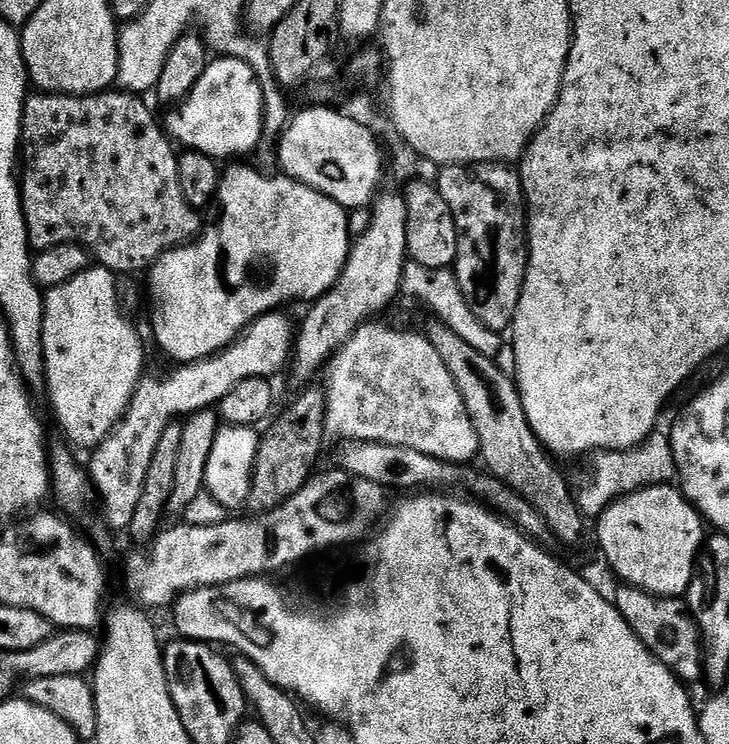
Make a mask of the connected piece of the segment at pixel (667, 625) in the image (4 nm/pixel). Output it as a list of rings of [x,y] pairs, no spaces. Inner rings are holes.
[[[620,586],[614,595],[616,609],[626,618],[626,622],[638,634],[638,638],[653,654],[668,667],[678,679],[685,682],[704,676],[704,637],[696,623],[693,609],[684,605],[680,598],[653,596],[641,588]]]

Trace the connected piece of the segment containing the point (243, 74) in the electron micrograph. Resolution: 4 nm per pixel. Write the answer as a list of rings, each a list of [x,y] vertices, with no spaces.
[[[220,56],[208,63],[192,93],[169,112],[166,132],[181,149],[201,152],[217,162],[248,158],[258,146],[263,126],[264,85],[246,62]]]

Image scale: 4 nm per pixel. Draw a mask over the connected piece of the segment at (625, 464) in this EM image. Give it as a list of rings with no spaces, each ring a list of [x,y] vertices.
[[[657,430],[636,448],[624,452],[598,452],[591,457],[592,465],[580,480],[580,489],[574,495],[581,514],[585,518],[598,518],[616,500],[634,494],[643,488],[656,488],[660,484],[671,485],[677,479],[671,435]]]

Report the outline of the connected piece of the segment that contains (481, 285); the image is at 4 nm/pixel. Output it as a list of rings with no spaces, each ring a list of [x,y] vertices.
[[[504,162],[450,164],[441,167],[435,186],[442,198],[446,198],[446,206],[450,206],[450,214],[454,214],[456,229],[460,231],[460,253],[456,255],[454,271],[462,286],[462,294],[474,314],[486,326],[490,326],[490,330],[507,333],[518,310],[518,298],[522,298],[522,286],[528,273],[526,201],[519,171]]]

